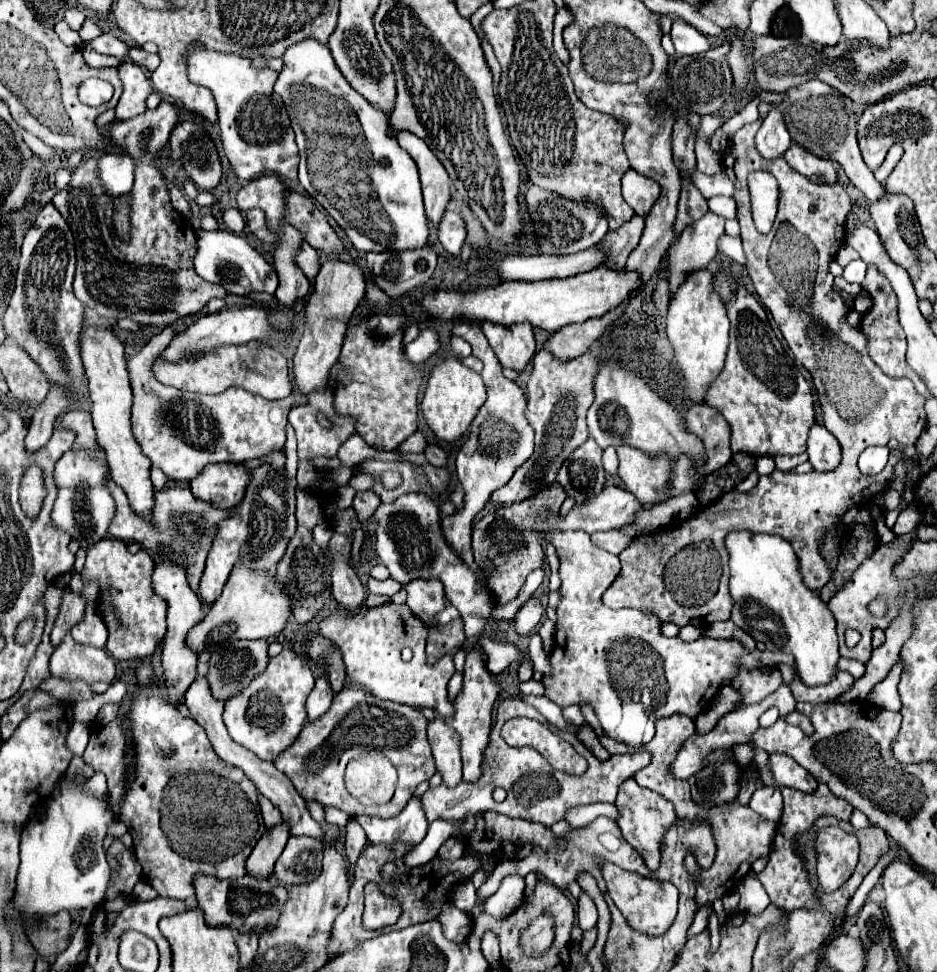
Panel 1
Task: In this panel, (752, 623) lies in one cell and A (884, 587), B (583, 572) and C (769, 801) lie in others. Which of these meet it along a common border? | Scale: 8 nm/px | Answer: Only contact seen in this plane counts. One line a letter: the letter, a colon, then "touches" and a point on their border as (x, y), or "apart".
A: touches (835, 629)
B: touches (783, 652)
C: apart

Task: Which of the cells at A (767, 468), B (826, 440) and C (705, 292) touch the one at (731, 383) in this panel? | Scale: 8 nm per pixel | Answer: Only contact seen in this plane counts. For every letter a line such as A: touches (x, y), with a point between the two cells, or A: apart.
A: touches (765, 455)
B: touches (808, 436)
C: touches (725, 354)

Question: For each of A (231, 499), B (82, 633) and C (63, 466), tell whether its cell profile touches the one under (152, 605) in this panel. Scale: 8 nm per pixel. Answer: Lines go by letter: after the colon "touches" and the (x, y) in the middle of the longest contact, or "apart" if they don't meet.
A: apart
B: touches (104, 624)
C: touches (97, 542)

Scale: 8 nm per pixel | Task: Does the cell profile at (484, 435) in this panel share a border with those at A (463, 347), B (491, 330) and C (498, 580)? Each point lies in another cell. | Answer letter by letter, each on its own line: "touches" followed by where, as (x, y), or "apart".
A: touches (466, 342)
B: touches (490, 346)
C: touches (471, 541)

